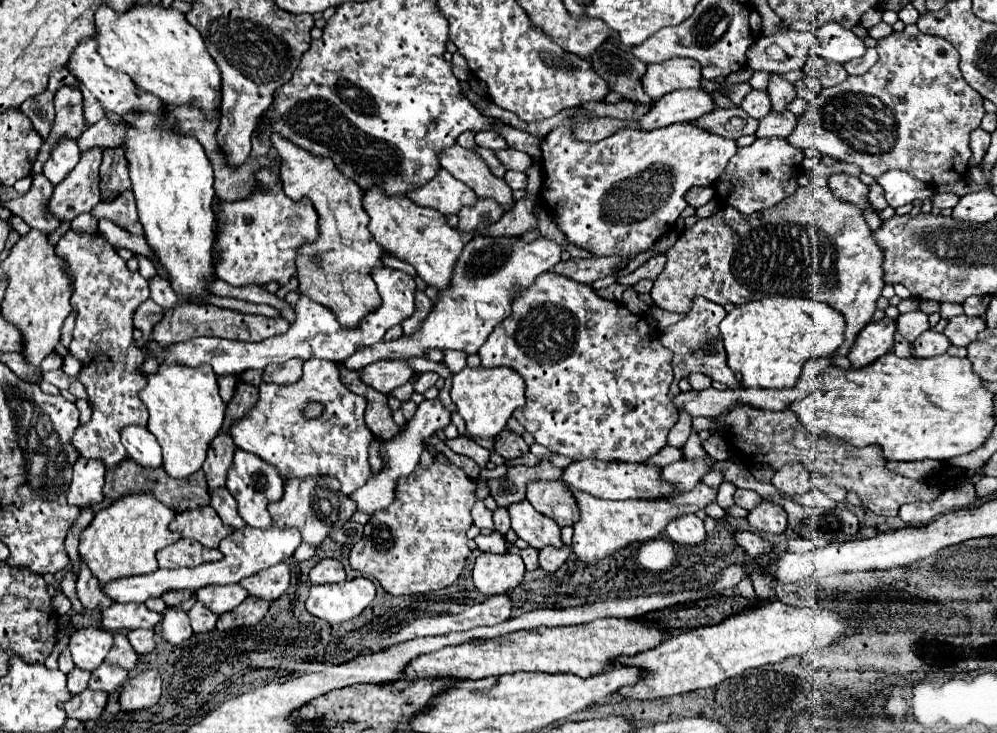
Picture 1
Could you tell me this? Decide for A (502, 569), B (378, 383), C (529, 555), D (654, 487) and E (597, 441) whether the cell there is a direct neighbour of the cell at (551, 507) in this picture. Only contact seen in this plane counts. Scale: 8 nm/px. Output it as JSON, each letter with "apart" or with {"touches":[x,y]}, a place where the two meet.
{"A":"apart","B":"apart","C":"apart","D":{"touches":[563,485]},"E":"apart"}

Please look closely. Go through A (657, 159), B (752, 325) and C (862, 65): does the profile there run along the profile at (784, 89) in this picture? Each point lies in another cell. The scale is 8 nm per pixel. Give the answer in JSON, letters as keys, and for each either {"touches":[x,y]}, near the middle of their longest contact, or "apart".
{"A":"apart","B":"apart","C":"apart"}

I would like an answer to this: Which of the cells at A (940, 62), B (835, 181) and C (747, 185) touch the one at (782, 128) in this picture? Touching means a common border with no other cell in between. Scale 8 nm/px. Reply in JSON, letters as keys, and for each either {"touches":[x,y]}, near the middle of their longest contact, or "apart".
{"A":{"touches":[793,127]},"B":"apart","C":{"touches":[771,137]}}

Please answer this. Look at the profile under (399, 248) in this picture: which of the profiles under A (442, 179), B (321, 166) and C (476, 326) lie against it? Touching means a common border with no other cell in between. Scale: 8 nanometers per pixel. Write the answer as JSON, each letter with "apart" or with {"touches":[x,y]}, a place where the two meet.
{"A":{"touches":[424,206]},"B":{"touches":[368,222]},"C":{"touches":[453,268]}}

